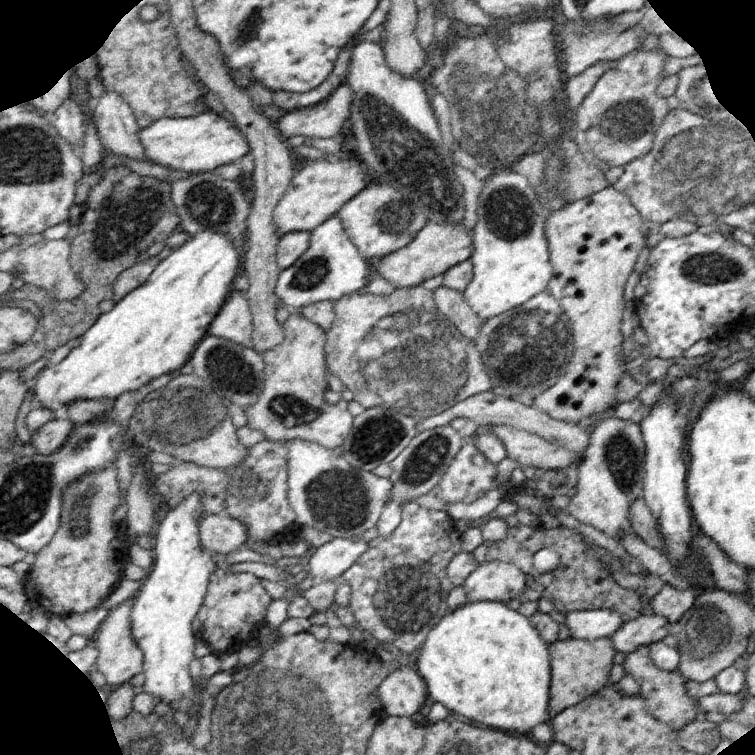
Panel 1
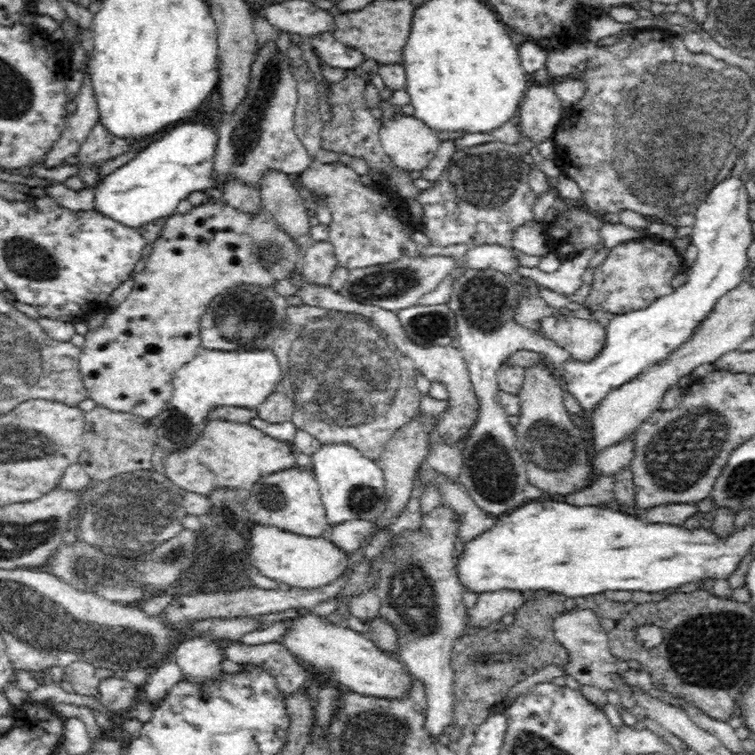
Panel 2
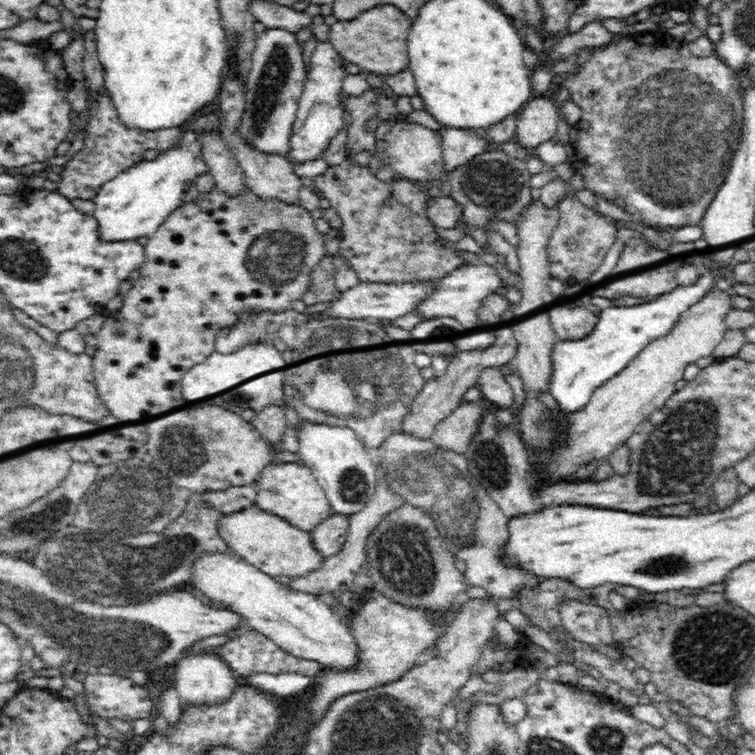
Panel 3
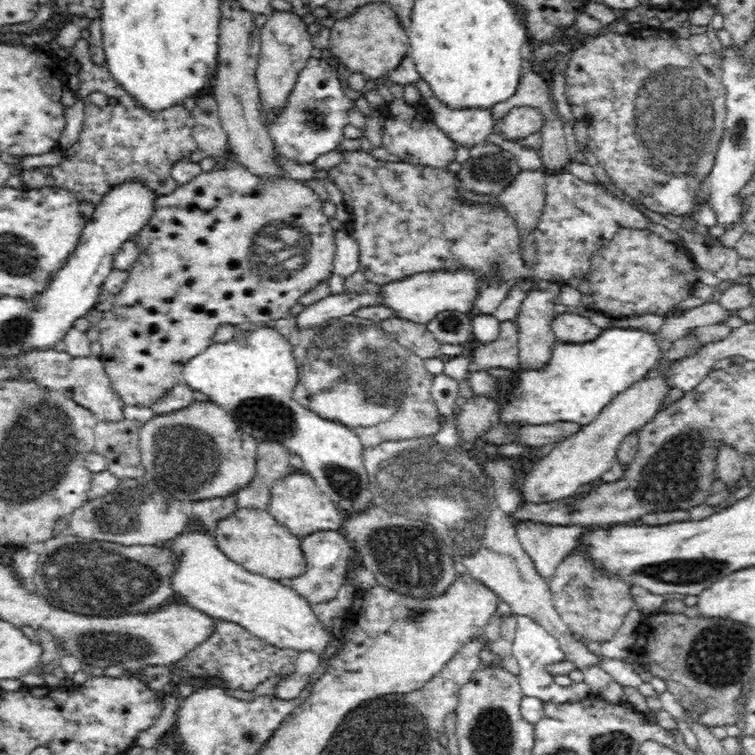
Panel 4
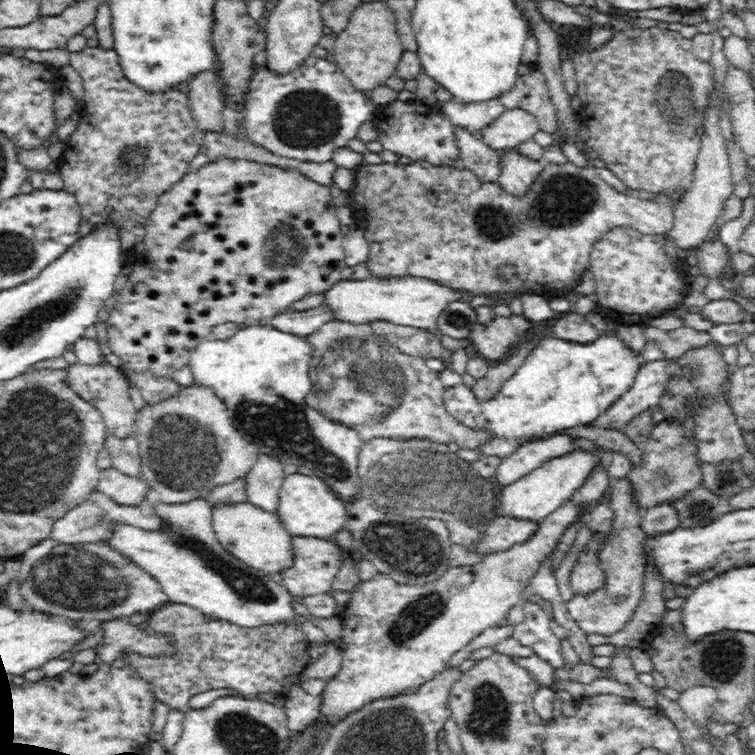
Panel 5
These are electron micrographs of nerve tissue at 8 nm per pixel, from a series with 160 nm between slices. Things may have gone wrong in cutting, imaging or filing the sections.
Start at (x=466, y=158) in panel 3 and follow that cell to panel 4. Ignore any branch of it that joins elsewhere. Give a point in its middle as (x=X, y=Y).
(x=467, y=126)

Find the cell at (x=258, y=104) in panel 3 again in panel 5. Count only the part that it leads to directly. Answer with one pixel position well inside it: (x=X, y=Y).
(x=295, y=26)

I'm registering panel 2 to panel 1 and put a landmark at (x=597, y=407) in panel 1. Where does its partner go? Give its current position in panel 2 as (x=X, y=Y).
(x=217, y=225)

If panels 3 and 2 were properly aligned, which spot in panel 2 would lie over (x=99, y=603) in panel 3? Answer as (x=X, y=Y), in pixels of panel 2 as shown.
(x=101, y=609)

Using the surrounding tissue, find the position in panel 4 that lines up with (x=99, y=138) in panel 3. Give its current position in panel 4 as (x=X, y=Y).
(x=97, y=133)

